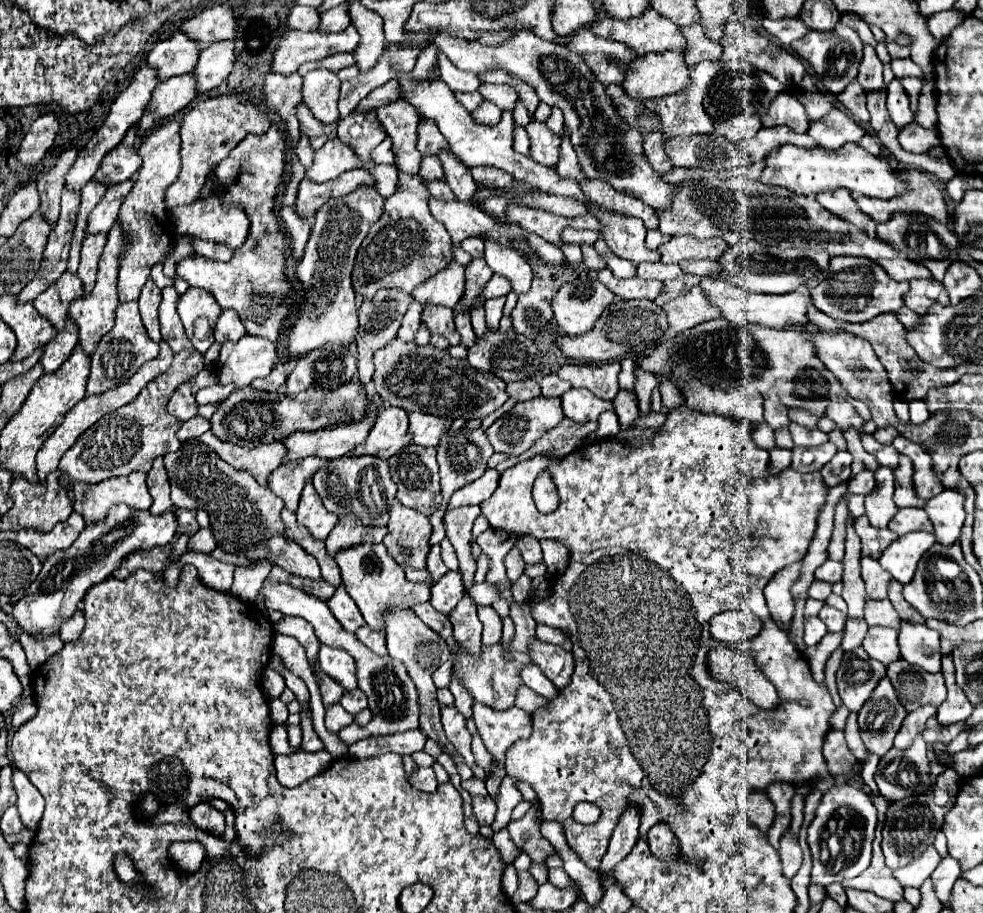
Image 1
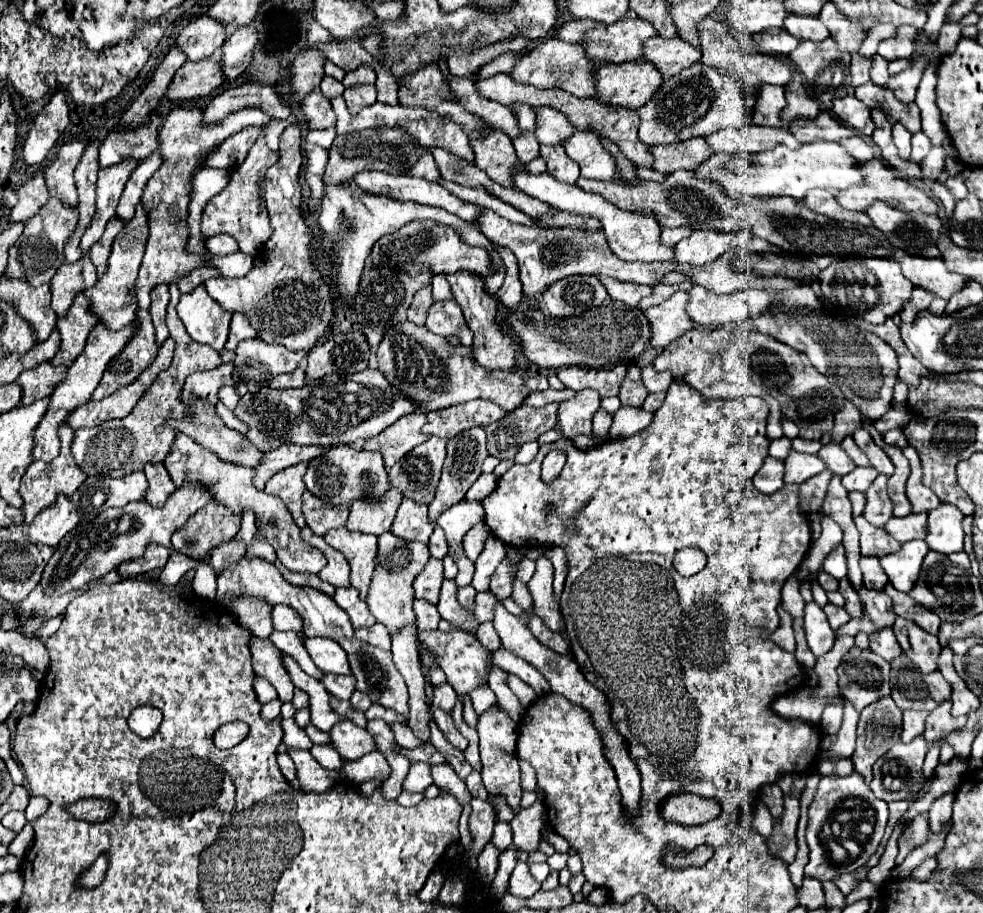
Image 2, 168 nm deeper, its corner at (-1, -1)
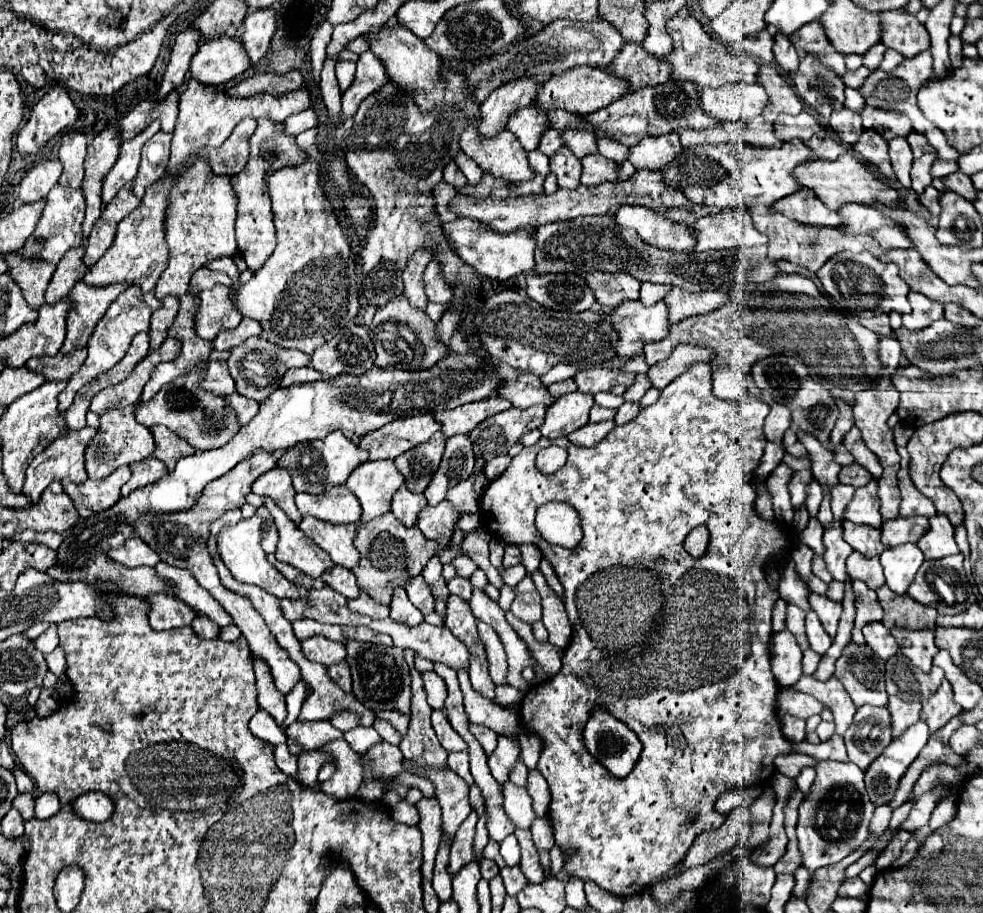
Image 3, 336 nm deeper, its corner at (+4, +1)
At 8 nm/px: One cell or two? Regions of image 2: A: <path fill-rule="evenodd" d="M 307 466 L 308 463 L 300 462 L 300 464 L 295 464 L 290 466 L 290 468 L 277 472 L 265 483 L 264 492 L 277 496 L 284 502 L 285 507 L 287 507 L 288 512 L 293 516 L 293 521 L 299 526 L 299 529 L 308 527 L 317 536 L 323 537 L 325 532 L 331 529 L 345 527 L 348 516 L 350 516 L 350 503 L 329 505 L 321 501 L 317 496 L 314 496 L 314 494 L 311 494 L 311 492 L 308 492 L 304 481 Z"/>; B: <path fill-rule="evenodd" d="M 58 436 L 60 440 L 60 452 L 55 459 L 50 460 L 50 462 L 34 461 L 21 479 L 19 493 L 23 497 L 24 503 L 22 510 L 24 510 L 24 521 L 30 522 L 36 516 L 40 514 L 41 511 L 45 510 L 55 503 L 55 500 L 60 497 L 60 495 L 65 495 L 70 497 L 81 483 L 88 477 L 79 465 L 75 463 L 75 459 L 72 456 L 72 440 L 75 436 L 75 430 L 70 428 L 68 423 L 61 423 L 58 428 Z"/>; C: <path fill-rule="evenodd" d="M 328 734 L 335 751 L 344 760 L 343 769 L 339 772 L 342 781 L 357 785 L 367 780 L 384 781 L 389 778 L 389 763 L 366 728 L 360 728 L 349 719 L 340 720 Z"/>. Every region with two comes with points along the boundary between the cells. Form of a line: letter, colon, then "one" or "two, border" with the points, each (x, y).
A: two, border (306, 489), (301, 495), (301, 513), (307, 526)
B: one
C: two, border (378, 750), (369, 751), (357, 759), (344, 761)

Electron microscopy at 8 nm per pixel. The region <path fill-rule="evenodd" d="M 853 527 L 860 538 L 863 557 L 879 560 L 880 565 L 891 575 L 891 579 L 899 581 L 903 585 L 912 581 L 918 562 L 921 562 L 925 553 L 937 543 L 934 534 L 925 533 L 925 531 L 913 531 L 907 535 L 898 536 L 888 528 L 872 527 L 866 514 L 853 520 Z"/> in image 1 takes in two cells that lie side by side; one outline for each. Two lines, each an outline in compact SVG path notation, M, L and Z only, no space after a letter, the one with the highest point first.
M866 514L853 520L853 527L860 538L863 557L870 557L870 559L879 560L882 552L899 537L888 528L872 527Z
M913 531L899 536L882 552L879 563L891 575L891 579L906 585L914 578L918 562L935 545L933 533Z

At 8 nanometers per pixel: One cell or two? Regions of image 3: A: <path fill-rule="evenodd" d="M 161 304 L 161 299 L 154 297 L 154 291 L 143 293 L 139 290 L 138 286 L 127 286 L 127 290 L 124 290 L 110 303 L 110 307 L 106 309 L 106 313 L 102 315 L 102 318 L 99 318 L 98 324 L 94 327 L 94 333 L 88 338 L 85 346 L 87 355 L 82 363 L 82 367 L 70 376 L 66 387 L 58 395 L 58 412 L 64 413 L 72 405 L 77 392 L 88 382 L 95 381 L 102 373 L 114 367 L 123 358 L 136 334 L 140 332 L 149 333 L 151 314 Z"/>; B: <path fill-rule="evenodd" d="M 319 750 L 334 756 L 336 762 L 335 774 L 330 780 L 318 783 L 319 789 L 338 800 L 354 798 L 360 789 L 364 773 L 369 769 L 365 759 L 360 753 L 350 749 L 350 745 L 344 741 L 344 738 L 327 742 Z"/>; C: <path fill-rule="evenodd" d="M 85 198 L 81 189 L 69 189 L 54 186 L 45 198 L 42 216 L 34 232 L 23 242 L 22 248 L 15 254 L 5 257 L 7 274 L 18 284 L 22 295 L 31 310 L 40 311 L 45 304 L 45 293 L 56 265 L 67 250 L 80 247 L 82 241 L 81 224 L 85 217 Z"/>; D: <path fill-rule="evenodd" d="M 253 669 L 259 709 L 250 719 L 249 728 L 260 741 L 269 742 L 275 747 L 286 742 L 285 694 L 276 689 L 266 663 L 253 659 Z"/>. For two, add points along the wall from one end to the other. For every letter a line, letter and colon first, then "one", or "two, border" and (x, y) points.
A: one
B: one
C: two, border (16, 253), (19, 253), (28, 260), (42, 260), (55, 265)
D: two, border (259, 709), (264, 709), (285, 733)

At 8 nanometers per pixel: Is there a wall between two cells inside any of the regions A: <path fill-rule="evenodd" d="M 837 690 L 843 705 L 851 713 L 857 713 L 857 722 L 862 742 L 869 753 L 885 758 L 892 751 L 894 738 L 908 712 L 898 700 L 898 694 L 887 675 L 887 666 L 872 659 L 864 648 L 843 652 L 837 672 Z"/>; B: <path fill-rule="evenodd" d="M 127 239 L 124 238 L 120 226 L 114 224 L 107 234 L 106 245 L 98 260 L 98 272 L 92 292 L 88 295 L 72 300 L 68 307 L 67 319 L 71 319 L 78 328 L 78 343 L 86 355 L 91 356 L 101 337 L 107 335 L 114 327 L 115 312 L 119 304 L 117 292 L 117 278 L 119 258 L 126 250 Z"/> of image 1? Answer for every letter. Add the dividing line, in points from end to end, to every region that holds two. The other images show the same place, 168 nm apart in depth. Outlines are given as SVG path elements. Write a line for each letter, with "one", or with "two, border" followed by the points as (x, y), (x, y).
A: two, border (886, 674), (880, 678), (857, 714)
B: one

